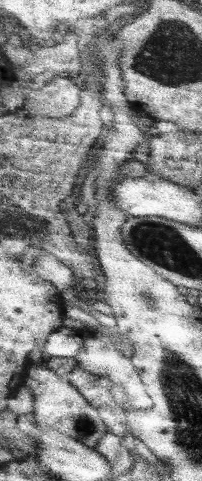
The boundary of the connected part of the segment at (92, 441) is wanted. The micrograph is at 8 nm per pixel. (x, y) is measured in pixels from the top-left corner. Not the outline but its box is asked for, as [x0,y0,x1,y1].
[26,364,109,448]

